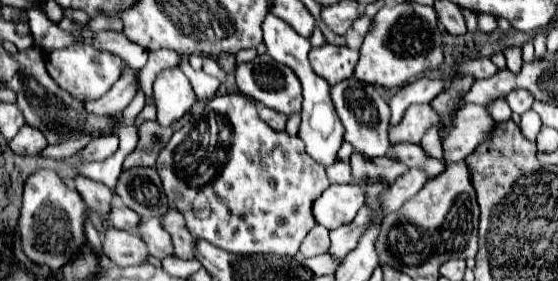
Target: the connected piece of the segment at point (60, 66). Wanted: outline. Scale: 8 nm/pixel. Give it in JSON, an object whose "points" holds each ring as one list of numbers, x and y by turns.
{"points":[[77,41,63,49,51,49,51,53,45,53,45,67,51,79,79,101,99,99,121,77,121,59,85,41]]}

